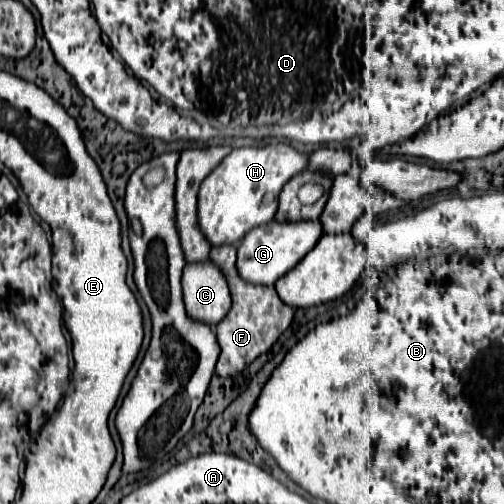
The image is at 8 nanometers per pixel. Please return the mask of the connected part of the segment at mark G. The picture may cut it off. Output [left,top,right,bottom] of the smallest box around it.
[237,221,323,285]

